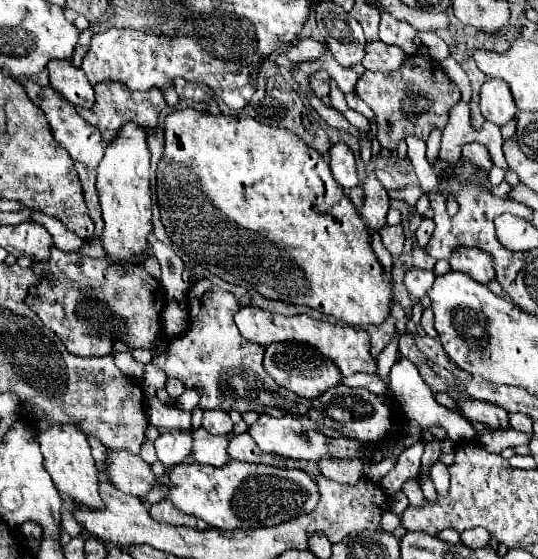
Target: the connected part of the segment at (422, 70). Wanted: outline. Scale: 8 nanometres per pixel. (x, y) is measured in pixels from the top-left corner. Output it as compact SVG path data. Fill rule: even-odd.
M413 55L409 57L399 71L391 73L391 75L383 75L383 73L371 73L365 71L361 75L361 79L357 81L355 93L359 99L363 99L375 113L377 119L377 141L387 147L387 149L395 149L397 143L401 139L405 139L409 133L413 133L415 137L427 137L431 127L433 129L443 129L447 123L447 113L449 109L461 99L461 93L457 89L455 83L449 81L449 77L439 69L439 63L431 57L419 57ZM405 95L421 95L427 97L429 101L429 109L417 117L407 117L401 115L401 103L405 101Z

